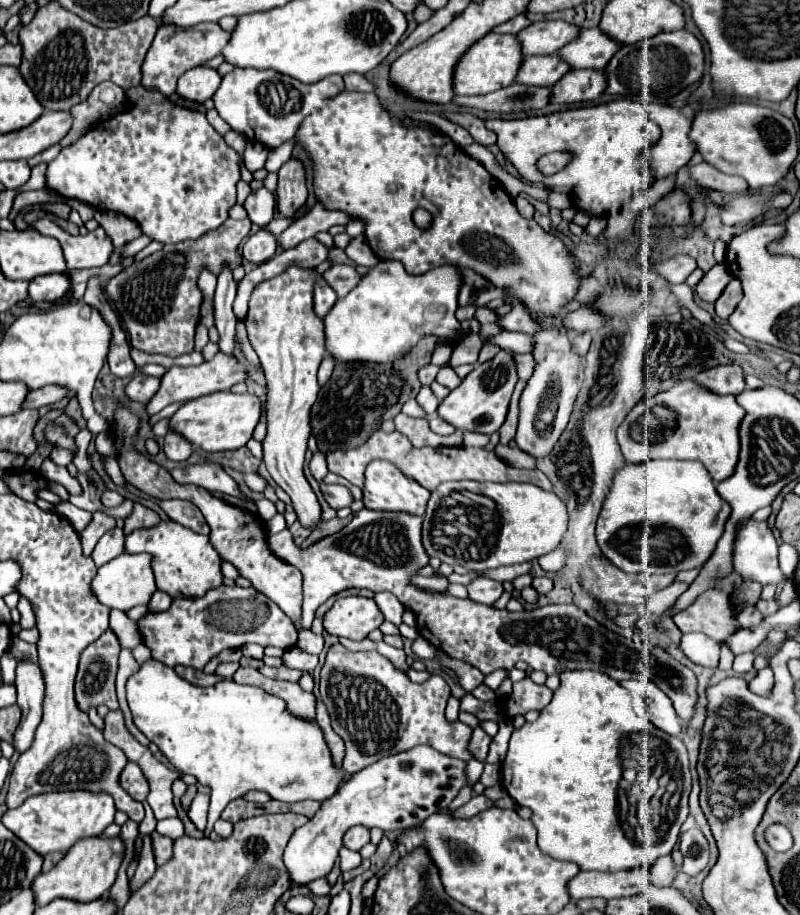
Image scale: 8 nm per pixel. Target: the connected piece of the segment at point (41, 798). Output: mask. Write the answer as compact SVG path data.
M67 790L67 792L47 792L31 796L23 806L7 810L3 824L17 834L25 844L29 844L41 856L61 850L67 852L77 840L99 836L115 818L115 804L107 792L89 792L89 790Z

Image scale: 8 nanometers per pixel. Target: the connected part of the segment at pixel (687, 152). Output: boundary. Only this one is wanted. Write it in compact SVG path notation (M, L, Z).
M647 104L647 114L653 116L653 122L659 124L663 132L661 140L649 152L651 168L655 178L665 178L685 166L697 150L689 138L695 110L691 106L671 108L665 104Z

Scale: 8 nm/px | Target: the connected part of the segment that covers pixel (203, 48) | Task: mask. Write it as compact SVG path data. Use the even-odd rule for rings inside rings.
M205 22L189 28L177 28L169 38L163 38L163 26L157 30L157 36L147 52L145 64L143 64L143 86L157 88L161 94L173 96L177 92L177 80L183 72L189 68L195 68L199 64L205 64L207 60L221 54L221 50L231 40L231 34L225 32L215 22Z

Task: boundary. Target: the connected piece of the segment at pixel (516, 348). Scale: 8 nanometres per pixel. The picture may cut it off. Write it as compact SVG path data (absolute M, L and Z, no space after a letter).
M503 331L485 343L497 344L500 348L511 352L525 352L531 354L535 348L535 340L521 332Z

